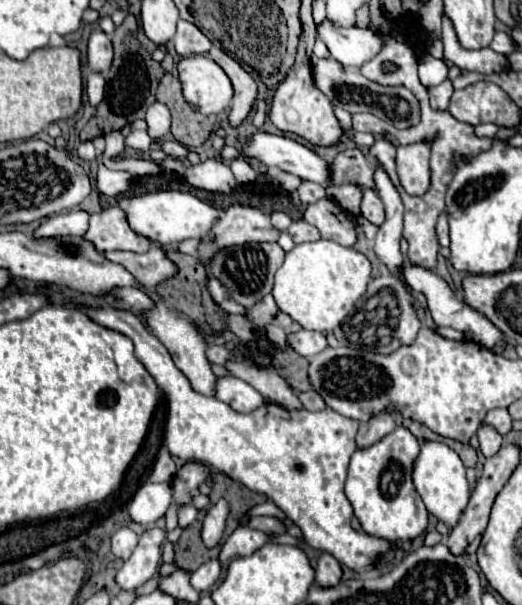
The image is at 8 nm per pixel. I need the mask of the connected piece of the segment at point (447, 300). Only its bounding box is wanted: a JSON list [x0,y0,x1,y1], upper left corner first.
[403,264,505,348]

